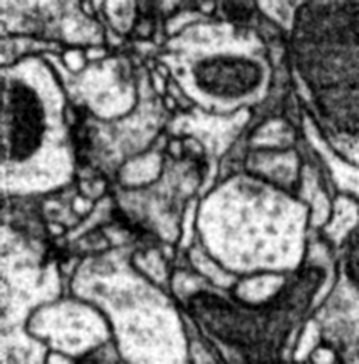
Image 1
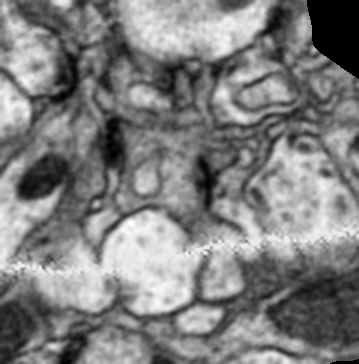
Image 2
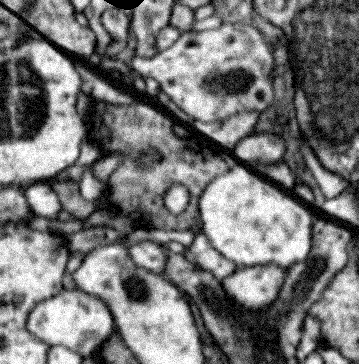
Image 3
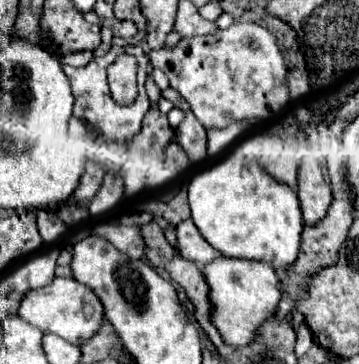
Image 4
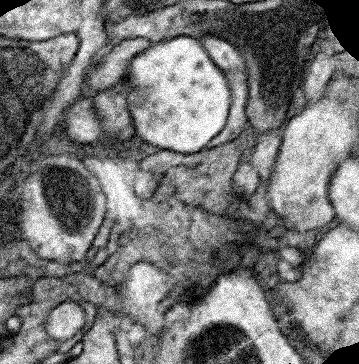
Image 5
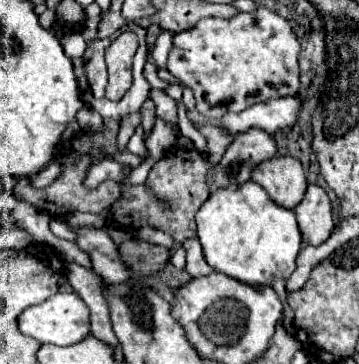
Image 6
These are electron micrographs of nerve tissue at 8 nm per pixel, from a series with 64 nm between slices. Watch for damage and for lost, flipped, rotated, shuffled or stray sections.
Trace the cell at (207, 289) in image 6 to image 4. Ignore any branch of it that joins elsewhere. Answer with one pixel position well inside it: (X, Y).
(241, 295)

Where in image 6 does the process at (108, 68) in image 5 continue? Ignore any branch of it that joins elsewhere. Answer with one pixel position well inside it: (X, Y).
(315, 221)

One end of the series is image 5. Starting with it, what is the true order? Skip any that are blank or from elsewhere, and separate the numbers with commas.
5, 1, 3, 4, 2, 6

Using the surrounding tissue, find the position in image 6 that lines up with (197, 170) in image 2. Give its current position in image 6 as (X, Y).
(175, 155)

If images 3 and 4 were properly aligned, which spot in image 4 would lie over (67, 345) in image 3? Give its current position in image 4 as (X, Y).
(63, 337)

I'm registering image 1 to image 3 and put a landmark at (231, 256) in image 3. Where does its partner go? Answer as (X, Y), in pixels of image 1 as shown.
(226, 265)

